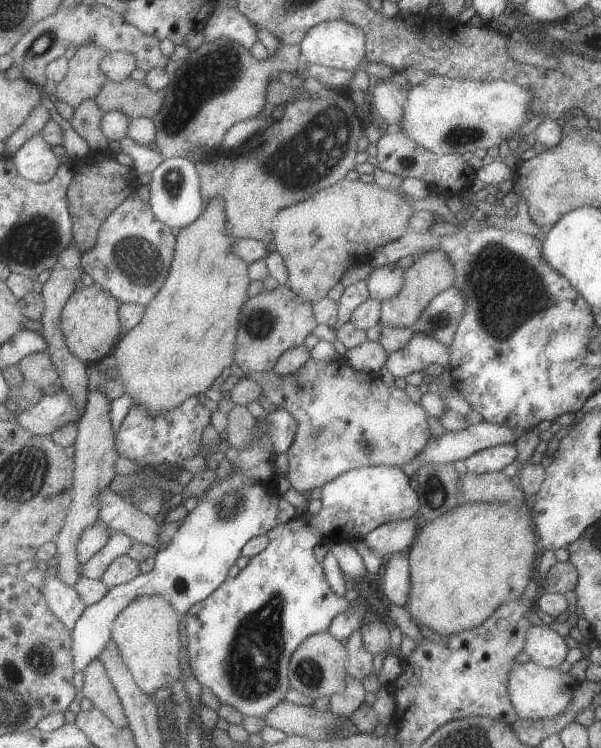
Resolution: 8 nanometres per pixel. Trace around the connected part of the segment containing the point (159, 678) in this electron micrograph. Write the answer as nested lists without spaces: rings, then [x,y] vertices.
[[[159,594],[134,598],[113,619],[111,639],[117,647],[123,664],[129,670],[133,682],[148,697],[161,688],[169,688],[180,677],[178,632],[179,616],[175,608]]]

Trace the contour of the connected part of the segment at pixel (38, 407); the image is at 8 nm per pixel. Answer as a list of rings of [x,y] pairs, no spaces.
[[[63,390],[44,396],[33,408],[15,412],[15,422],[37,435],[50,435],[53,430],[78,420],[73,400]]]

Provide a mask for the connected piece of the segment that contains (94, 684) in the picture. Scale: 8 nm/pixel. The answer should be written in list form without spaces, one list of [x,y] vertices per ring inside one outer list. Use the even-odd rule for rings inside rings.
[[[95,658],[82,671],[83,696],[88,698],[94,708],[109,718],[117,728],[125,728],[127,724],[124,710],[101,662]]]

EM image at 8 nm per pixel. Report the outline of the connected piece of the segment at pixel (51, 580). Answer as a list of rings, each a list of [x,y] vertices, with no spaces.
[[[51,569],[44,573],[43,585],[38,591],[43,594],[47,608],[71,631],[86,606],[73,585],[63,584]]]

